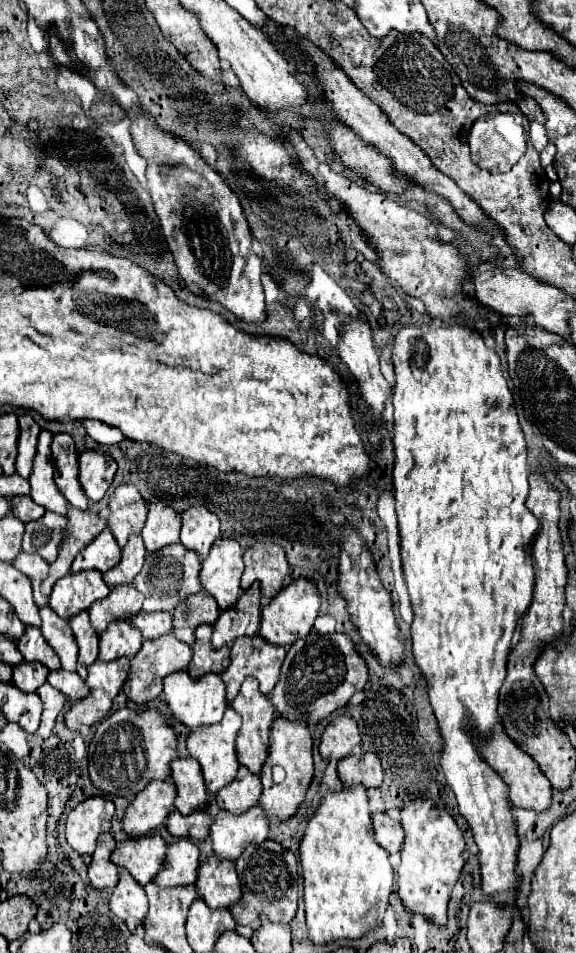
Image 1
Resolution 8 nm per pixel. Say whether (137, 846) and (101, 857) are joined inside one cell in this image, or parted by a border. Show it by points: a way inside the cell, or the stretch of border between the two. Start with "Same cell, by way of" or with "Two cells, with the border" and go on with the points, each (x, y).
Two cells, with the border (117, 840), (117, 846), (115, 846), (114, 852), (111, 854), (111, 860), (112, 863), (114, 863), (114, 865), (117, 865), (119, 868)

